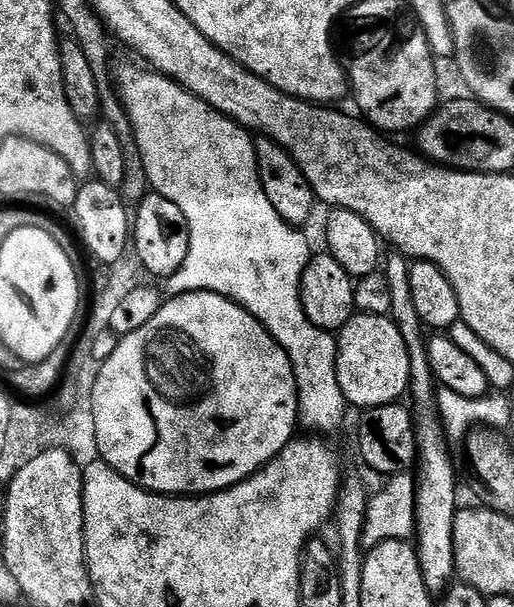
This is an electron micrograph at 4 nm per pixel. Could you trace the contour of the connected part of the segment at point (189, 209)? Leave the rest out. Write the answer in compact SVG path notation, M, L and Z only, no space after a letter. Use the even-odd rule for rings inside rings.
M128 68L124 72L124 77L120 80L120 92L124 95L124 104L128 107L128 116L132 122L132 128L136 131L136 144L139 154L145 162L145 170L148 172L148 180L151 184L151 191L158 196L170 198L170 202L174 202L178 206L178 210L182 210L182 214L186 214L188 219L188 229L192 235L190 242L190 250L186 256L186 262L172 276L167 277L169 293L172 296L181 296L187 292L213 292L219 296L225 296L228 300L233 300L235 304L246 309L255 320L259 320L267 332L282 346L282 350L286 350L286 354L292 363L292 369L296 375L296 385L298 386L298 398L300 399L300 419L299 423L309 428L309 433L324 434L320 432L336 432L344 424L344 411L349 411L350 405L344 399L342 394L342 386L338 384L338 340L333 333L322 330L318 326L314 326L314 322L310 322L310 318L306 318L306 310L302 306L302 298L300 297L300 287L302 286L302 278L306 266L312 261L314 249L308 245L308 240L303 236L299 227L287 224L282 218L282 214L278 214L278 210L274 210L274 206L270 203L270 198L266 198L266 190L262 186L262 178L260 177L259 158L256 156L256 140L253 139L245 129L241 128L235 120L229 120L227 116L223 116L215 108L211 108L209 104L205 104L198 96L193 96L187 88L181 88L174 80L168 79L163 74L157 74L155 71L147 70L143 72L140 68Z

